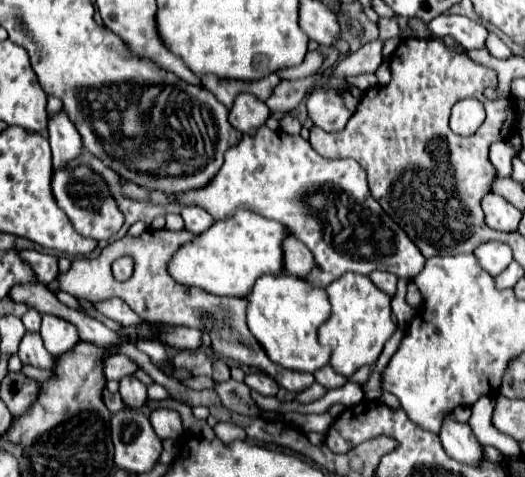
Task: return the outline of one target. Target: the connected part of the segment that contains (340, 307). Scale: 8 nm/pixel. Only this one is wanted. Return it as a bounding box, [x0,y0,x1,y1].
[318,273,396,377]

